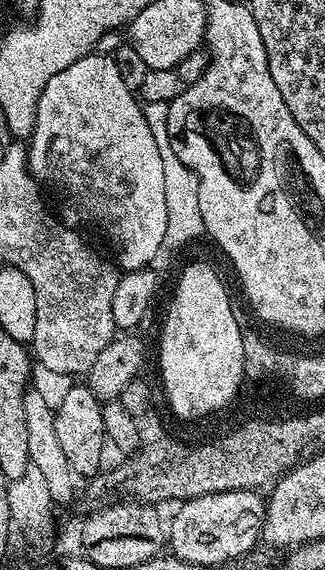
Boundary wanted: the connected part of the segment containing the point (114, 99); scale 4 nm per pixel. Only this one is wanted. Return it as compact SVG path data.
M94 51L83 59L71 63L71 67L59 71L59 75L54 75L49 80L47 87L43 87L43 95L39 95L39 103L35 111L35 125L33 132L27 138L27 152L29 154L29 172L42 186L50 185L61 196L61 205L65 210L59 213L59 217L66 226L77 227L73 225L79 224L80 221L102 221L105 224L106 239L117 248L115 261L122 270L144 269L154 264L152 261L156 259L157 252L163 249L167 235L167 199L163 195L163 159L159 155L155 135L151 135L151 127L145 118L145 110L139 104L135 93L128 90L126 84L123 83L112 56Z

